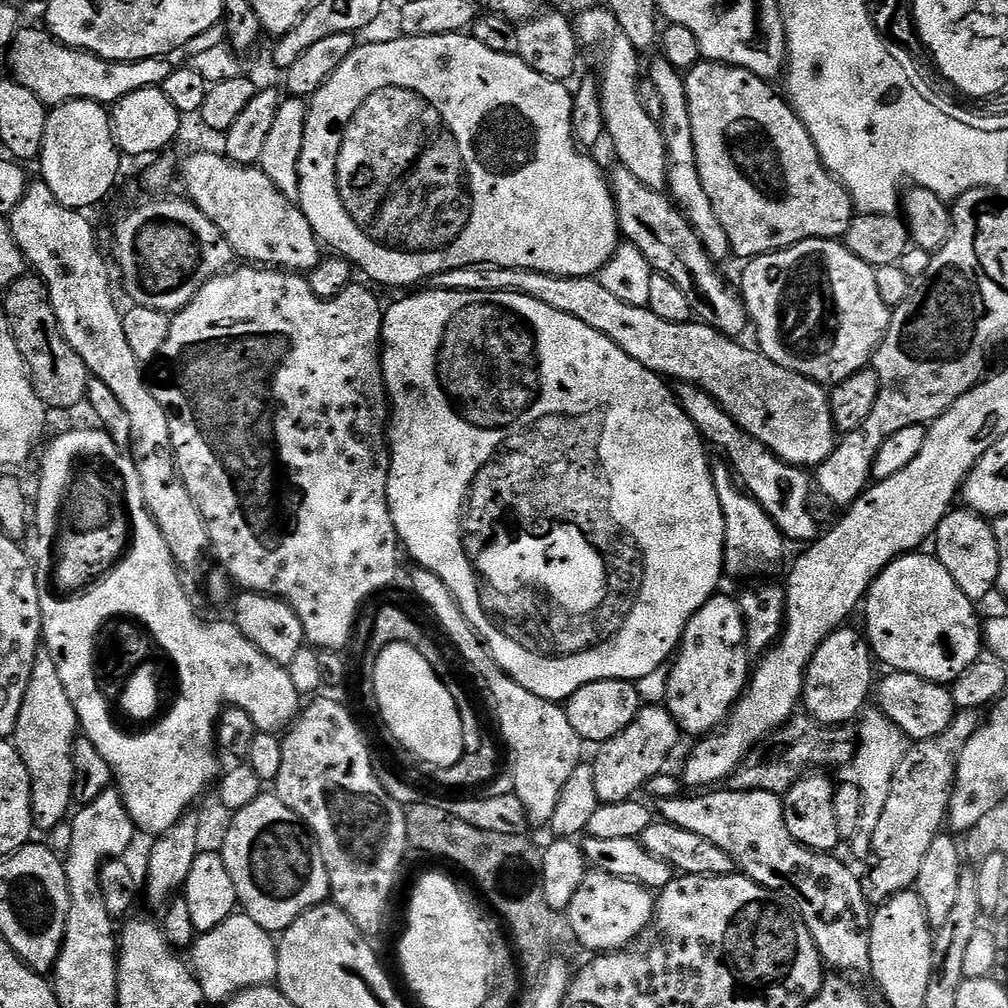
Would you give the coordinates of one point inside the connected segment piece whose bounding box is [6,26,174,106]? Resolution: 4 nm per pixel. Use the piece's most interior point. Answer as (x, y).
(56, 73)

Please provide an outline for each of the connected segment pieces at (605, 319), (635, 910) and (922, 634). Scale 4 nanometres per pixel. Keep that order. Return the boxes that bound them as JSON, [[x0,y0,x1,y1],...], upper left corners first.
[[430,264,838,470],[566,870,654,953],[862,554,982,685]]

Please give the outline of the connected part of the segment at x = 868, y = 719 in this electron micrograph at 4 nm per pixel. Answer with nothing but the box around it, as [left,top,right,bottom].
[850,710,909,858]

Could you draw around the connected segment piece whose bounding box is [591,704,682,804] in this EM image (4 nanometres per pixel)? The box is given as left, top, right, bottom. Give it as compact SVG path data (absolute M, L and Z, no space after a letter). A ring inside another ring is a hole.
M649 704L641 707L636 717L614 738L603 741L591 761L594 770L594 787L598 789L600 803L626 802L637 795L650 782L650 778L665 771L664 763L672 747L682 739L676 720L668 713L667 707Z

